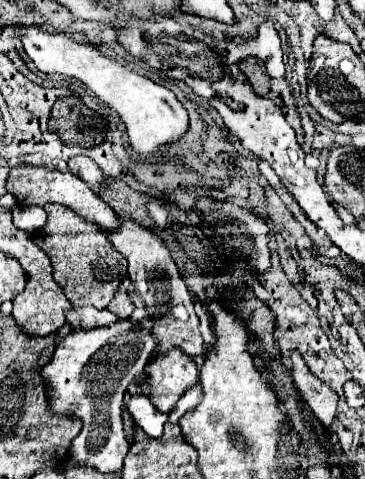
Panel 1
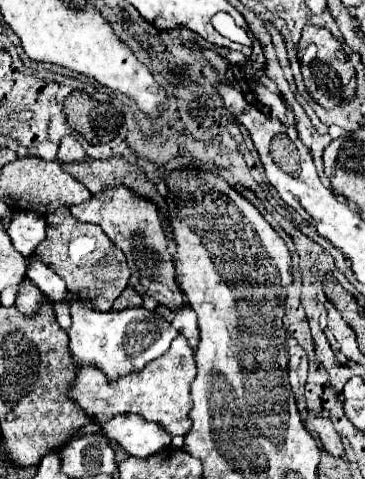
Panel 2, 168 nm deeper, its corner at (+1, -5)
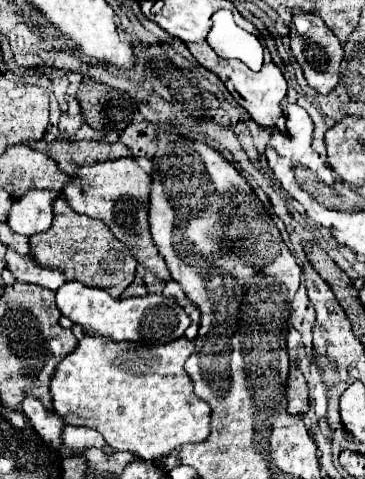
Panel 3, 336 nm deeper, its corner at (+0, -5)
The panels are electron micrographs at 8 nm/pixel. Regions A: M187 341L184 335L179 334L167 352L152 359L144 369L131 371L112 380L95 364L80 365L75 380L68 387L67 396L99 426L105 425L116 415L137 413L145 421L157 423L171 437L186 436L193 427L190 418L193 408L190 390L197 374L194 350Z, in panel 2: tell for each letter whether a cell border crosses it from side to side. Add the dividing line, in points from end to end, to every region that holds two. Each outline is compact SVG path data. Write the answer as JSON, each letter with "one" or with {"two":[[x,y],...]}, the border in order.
{"A":"one"}

